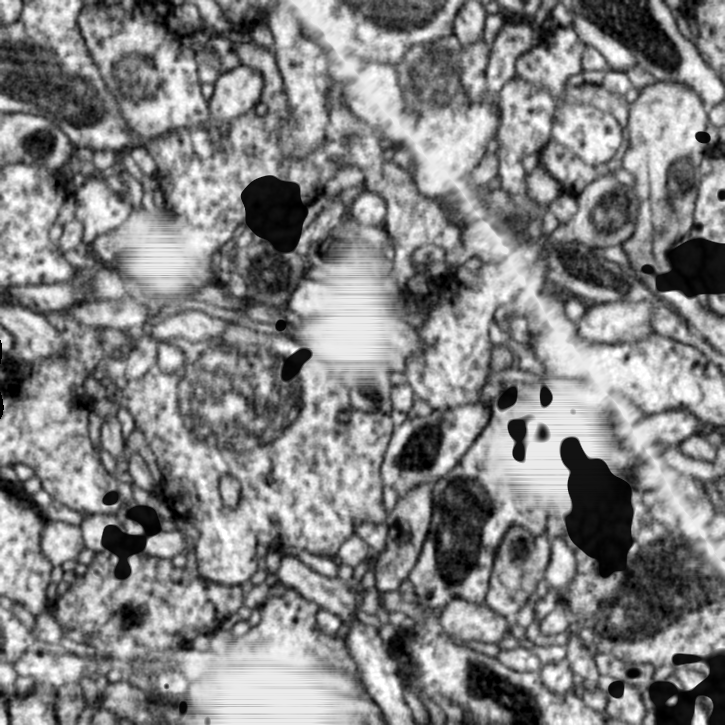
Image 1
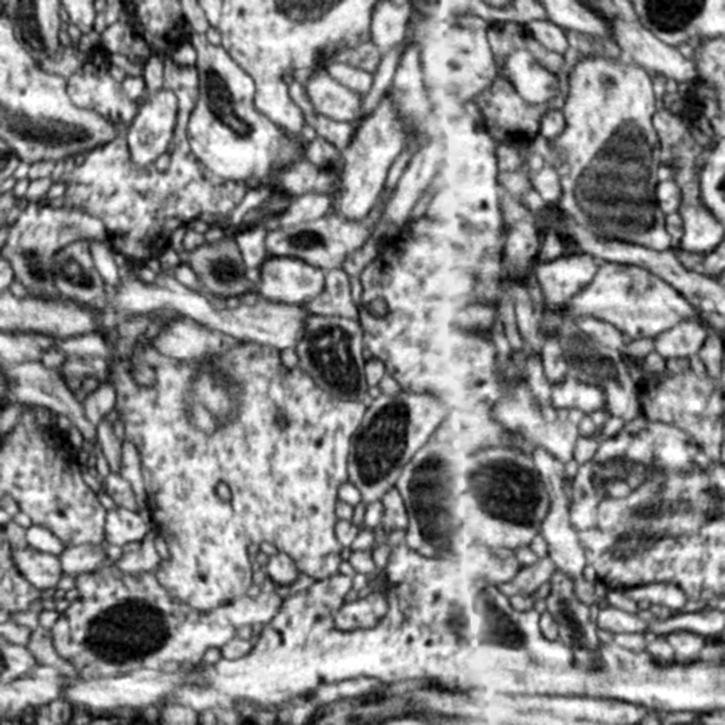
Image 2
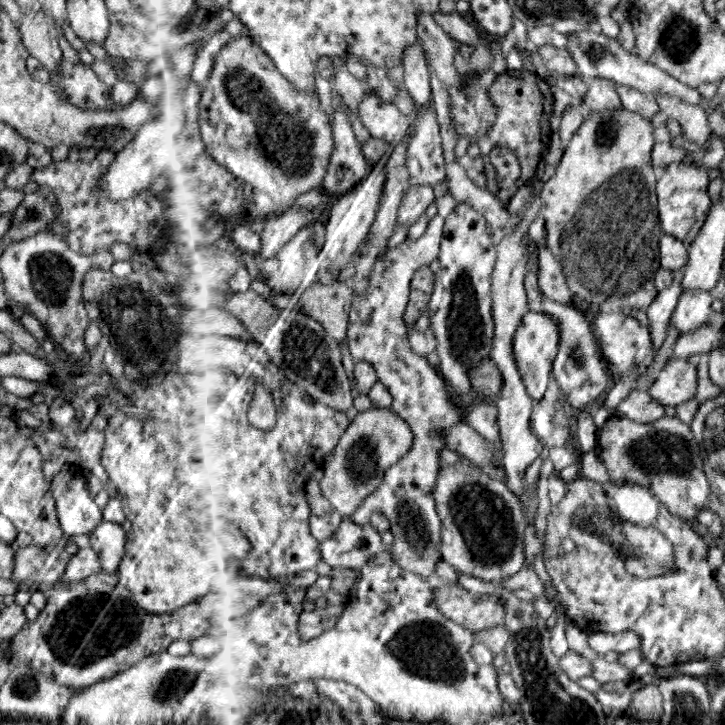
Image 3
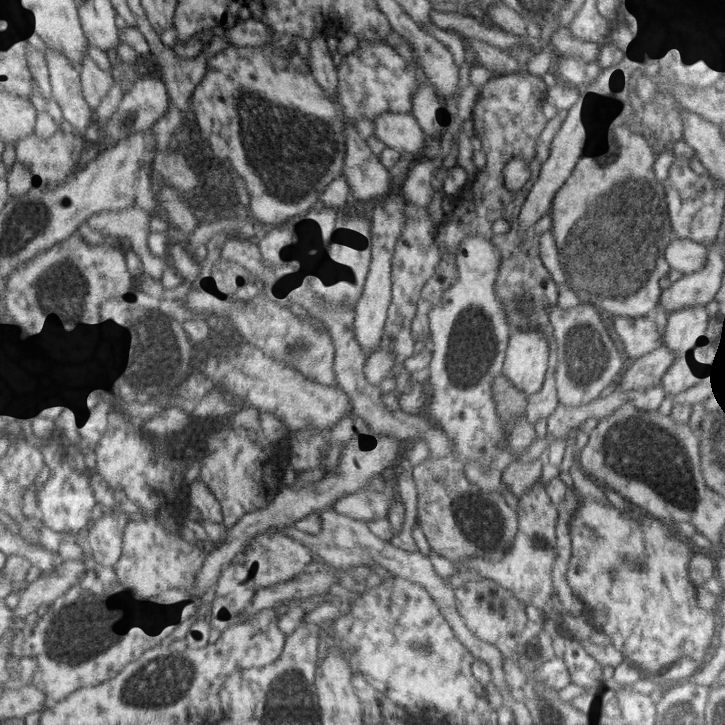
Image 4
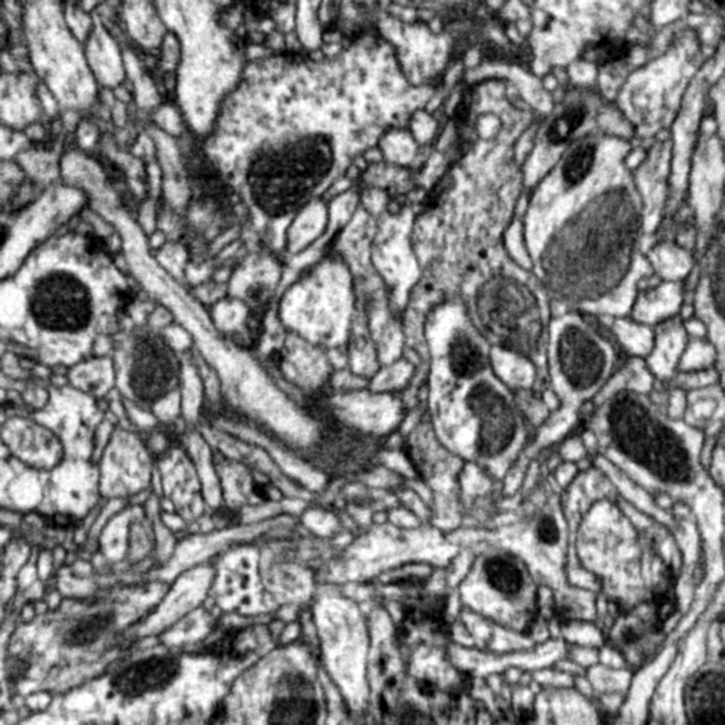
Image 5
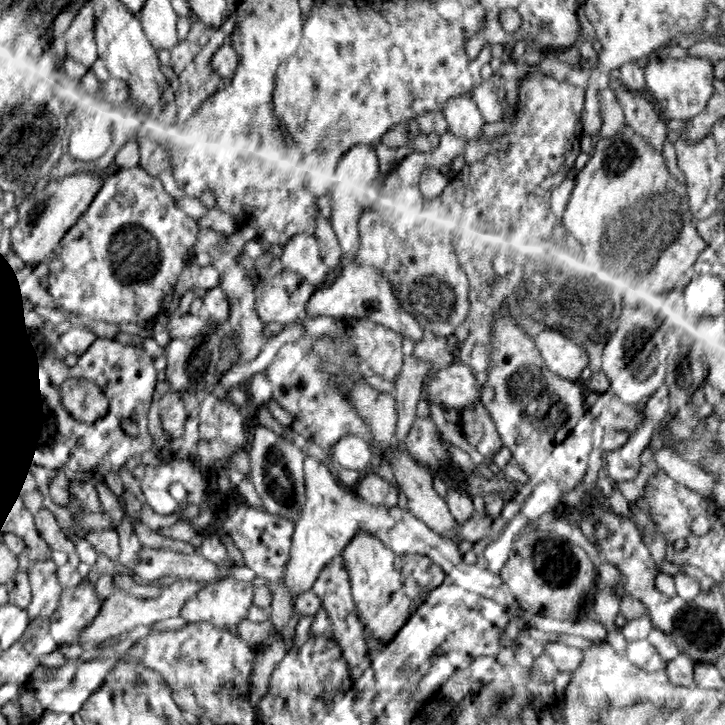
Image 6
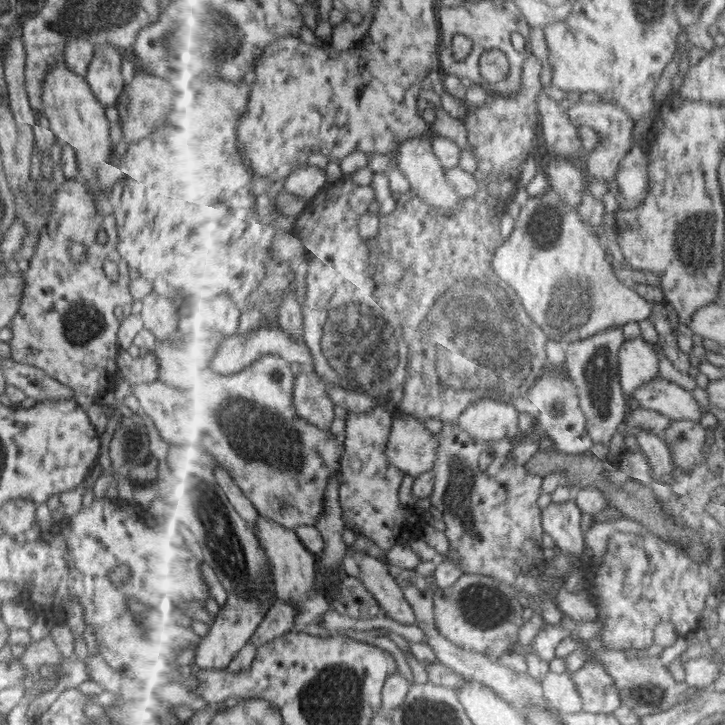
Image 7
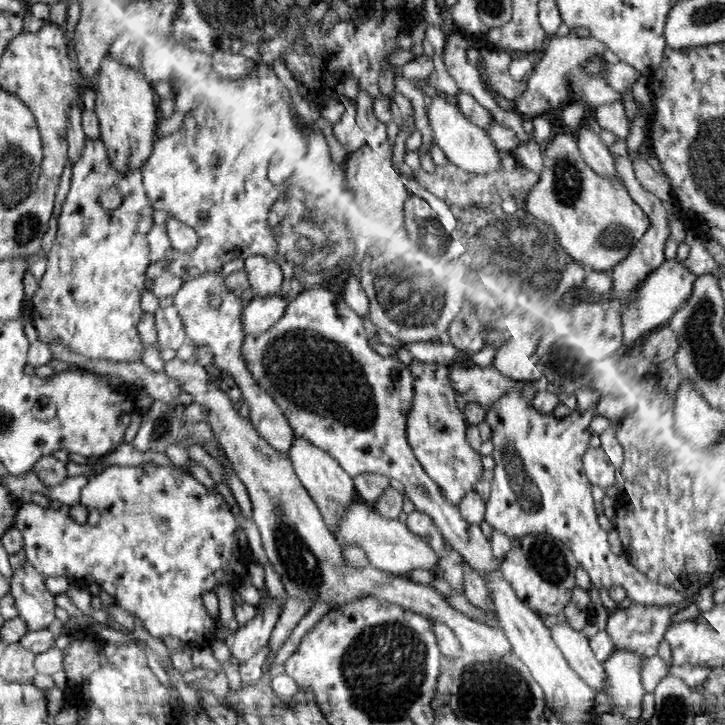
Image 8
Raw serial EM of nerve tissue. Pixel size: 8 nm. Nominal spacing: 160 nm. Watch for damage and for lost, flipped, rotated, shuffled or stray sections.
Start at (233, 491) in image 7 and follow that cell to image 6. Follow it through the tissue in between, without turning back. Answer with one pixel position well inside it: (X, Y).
(333, 515)

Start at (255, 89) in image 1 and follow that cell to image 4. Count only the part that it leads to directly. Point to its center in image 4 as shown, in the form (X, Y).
(123, 177)

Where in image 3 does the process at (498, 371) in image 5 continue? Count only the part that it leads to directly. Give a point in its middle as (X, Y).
(536, 341)

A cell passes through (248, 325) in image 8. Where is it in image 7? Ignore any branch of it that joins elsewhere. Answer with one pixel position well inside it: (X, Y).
(234, 354)

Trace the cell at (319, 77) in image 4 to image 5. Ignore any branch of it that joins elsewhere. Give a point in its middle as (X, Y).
(310, 29)

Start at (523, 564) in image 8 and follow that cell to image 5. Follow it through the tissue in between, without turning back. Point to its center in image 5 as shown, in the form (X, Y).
(499, 586)

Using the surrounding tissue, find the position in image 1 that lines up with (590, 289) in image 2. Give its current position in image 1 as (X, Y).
(613, 349)

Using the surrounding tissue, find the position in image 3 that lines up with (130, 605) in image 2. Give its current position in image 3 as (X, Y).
(100, 606)

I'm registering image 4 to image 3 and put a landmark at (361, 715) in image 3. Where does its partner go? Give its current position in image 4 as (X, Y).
(367, 717)

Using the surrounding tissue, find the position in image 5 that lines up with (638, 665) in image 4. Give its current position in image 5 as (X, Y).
(626, 649)

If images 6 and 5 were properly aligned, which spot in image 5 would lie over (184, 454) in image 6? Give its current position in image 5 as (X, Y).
(138, 492)

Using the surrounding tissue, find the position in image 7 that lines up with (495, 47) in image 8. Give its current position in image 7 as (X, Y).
(489, 103)

